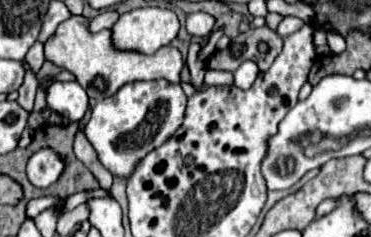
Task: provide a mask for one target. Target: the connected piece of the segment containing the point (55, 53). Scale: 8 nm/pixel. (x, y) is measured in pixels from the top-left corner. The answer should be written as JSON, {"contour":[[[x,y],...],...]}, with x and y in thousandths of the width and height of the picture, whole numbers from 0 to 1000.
{"contour":[[[189,68],[178,93],[167,93],[162,118],[146,135],[146,152],[129,169],[129,186],[119,186],[119,228],[151,278],[189,295],[248,422],[296,414],[334,354],[367,338],[447,329],[453,346],[485,346],[485,304],[496,278],[491,228],[469,194],[442,194],[410,236],[377,219],[323,219],[302,194],[296,127],[264,143],[237,135],[237,84],[226,68]]]}

